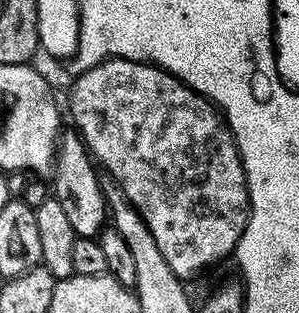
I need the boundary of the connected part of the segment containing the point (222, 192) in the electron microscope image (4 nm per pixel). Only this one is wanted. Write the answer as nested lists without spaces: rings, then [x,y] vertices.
[[[115,58],[100,62],[87,72],[77,73],[75,80],[78,81],[75,82],[74,89],[70,92],[70,112],[74,115],[75,124],[73,127],[82,137],[82,141],[86,143],[87,151],[100,165],[101,171],[109,179],[118,183],[120,190],[124,192],[124,198],[128,198],[128,202],[136,210],[136,214],[140,214],[140,218],[144,222],[144,226],[148,226],[160,254],[164,254],[168,266],[172,266],[172,274],[176,274],[186,282],[189,281],[189,276],[198,276],[205,268],[210,268],[224,259],[229,252],[231,255],[237,249],[250,217],[250,195],[246,185],[246,171],[242,165],[242,156],[234,144],[234,135],[230,133],[225,116],[210,101],[205,100],[199,92],[193,92],[187,84],[180,82],[172,73],[164,71],[157,64],[143,64],[140,60]]]

